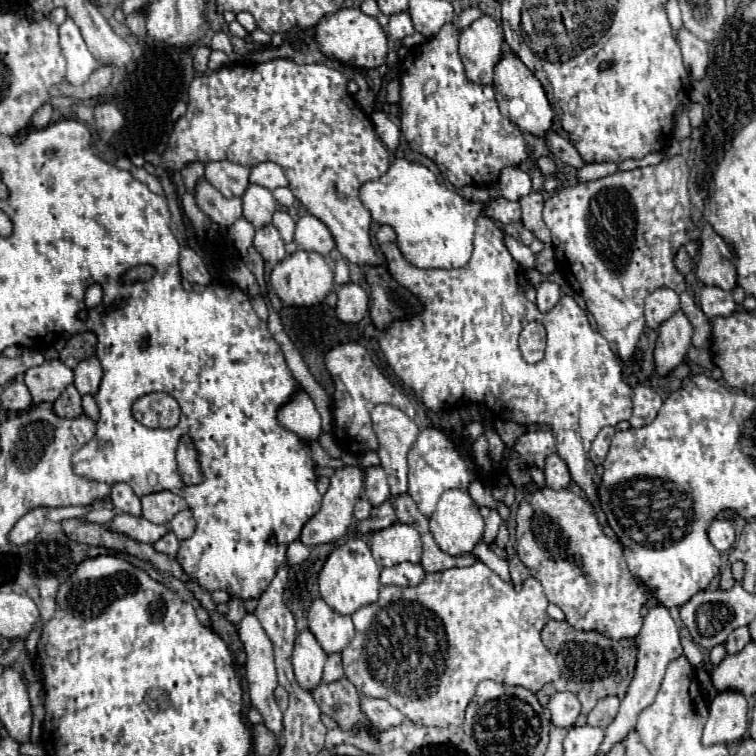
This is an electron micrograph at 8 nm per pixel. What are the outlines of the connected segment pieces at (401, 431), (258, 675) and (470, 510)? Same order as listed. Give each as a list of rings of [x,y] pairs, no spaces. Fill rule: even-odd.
[[[380,403],[372,411],[372,425],[378,435],[380,465],[388,475],[388,485],[394,495],[408,489],[406,455],[418,437],[418,425],[398,407]]]
[[[248,613],[240,625],[238,625],[238,635],[240,641],[244,643],[246,649],[246,677],[248,677],[248,693],[252,699],[252,705],[260,711],[260,715],[264,717],[264,725],[276,735],[280,737],[282,731],[282,711],[278,709],[278,703],[274,699],[274,689],[278,687],[276,681],[276,669],[274,669],[274,645],[270,645],[270,637],[266,637],[266,631],[262,629],[260,621],[254,617],[254,613]]]
[[[450,489],[440,497],[440,503],[430,517],[430,533],[434,535],[434,541],[438,543],[438,547],[448,555],[472,553],[472,549],[476,547],[476,543],[484,533],[484,519],[478,511],[478,505],[470,499],[466,491]]]

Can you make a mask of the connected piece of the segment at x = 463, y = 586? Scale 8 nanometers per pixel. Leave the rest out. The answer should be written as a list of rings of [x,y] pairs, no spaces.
[[[476,561],[472,567],[430,573],[418,587],[386,585],[380,589],[380,599],[376,603],[364,605],[352,615],[356,637],[342,651],[344,673],[366,697],[386,699],[418,727],[462,725],[466,705],[482,679],[520,685],[532,693],[538,693],[546,683],[558,679],[562,669],[558,669],[558,661],[554,661],[540,641],[540,631],[548,621],[546,607],[548,599],[534,577],[526,579],[522,589],[516,591],[512,581],[500,579],[482,561]]]

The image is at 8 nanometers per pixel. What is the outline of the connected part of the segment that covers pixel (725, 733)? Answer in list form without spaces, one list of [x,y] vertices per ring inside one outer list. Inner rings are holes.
[[[720,691],[710,703],[710,717],[704,727],[702,743],[734,743],[748,727],[748,701],[740,691]]]

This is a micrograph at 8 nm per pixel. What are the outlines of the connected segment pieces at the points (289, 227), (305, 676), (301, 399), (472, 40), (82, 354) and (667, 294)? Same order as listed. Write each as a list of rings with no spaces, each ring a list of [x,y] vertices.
[[[276,211],[274,219],[272,219],[272,225],[280,231],[284,243],[290,243],[294,239],[294,221],[286,211]]]
[[[304,629],[298,633],[296,643],[294,643],[294,653],[292,653],[292,665],[294,665],[294,675],[296,681],[304,689],[314,689],[322,681],[322,669],[326,663],[326,653],[318,645],[316,637]]]
[[[298,391],[290,403],[286,403],[280,413],[278,413],[278,421],[294,431],[300,439],[304,441],[318,441],[318,437],[322,435],[322,427],[320,427],[320,415],[312,403],[312,399],[308,397],[308,393]]]
[[[482,15],[460,35],[460,59],[466,67],[466,75],[474,83],[492,85],[494,67],[502,59],[504,35],[498,21],[490,15]]]
[[[86,331],[86,333],[78,333],[78,335],[72,335],[72,339],[66,343],[66,347],[62,349],[60,353],[60,359],[70,365],[70,367],[76,367],[82,359],[90,357],[96,353],[96,335],[92,331]]]
[[[656,289],[646,297],[644,303],[644,317],[646,325],[652,329],[658,329],[672,313],[680,309],[680,297],[672,289]]]

